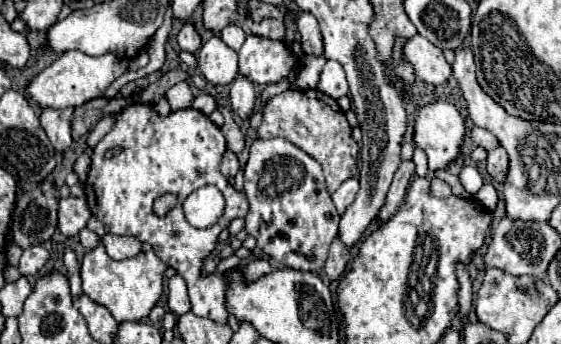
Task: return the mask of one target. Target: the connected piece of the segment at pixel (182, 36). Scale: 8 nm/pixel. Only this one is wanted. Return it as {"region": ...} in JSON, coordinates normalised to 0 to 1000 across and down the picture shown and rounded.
{"region":[[[332,61],[317,96],[317,131],[324,148],[339,148],[339,154],[349,154],[360,131],[360,108],[353,102],[349,78],[346,78],[346,61]]]}

